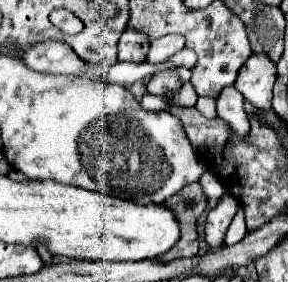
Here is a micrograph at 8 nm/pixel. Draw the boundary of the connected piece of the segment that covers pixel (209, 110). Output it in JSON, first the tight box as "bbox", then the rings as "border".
{"bbox":[195,97,217,119],"border":[[[199,97],[195,108],[205,117],[213,119],[217,117],[216,100],[210,97]]]}

